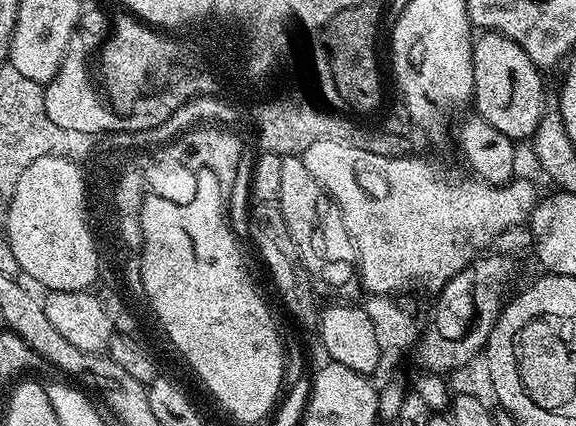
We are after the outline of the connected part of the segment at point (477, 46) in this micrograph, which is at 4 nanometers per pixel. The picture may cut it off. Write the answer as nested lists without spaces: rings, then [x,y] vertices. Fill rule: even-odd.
[[[484,31],[474,37],[471,46],[473,62],[473,82],[475,94],[473,108],[489,126],[501,130],[510,140],[530,141],[535,135],[543,113],[543,76],[544,73],[517,46],[517,42],[503,36],[500,32]]]

